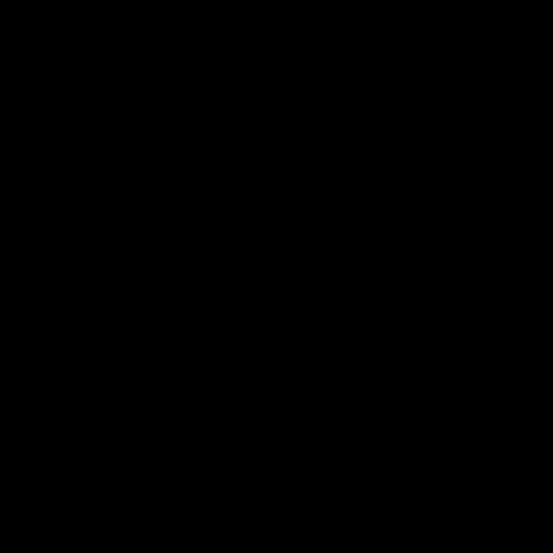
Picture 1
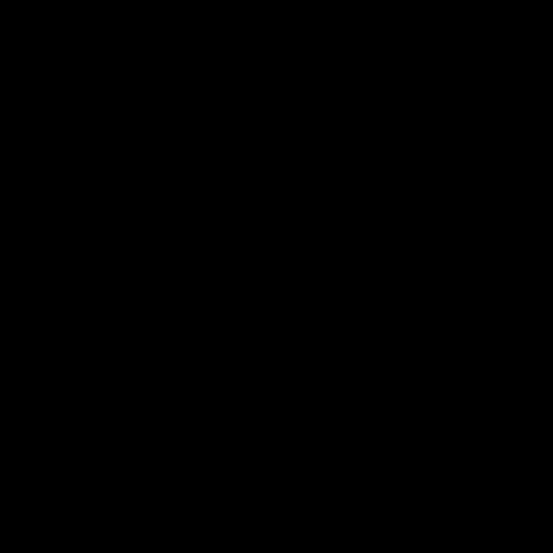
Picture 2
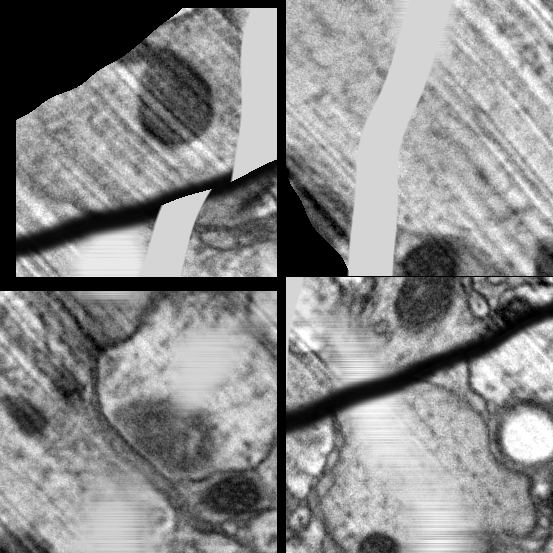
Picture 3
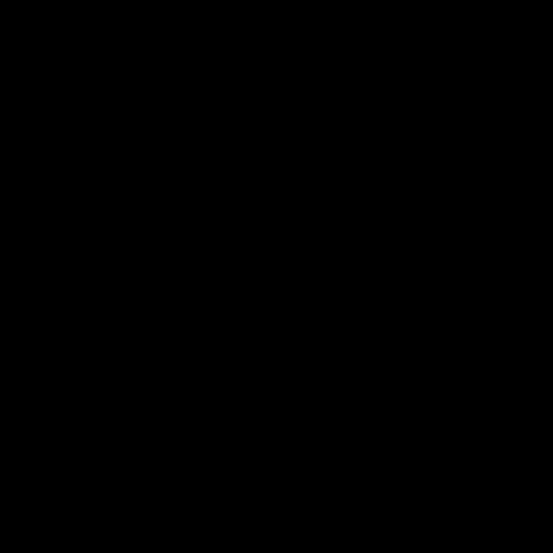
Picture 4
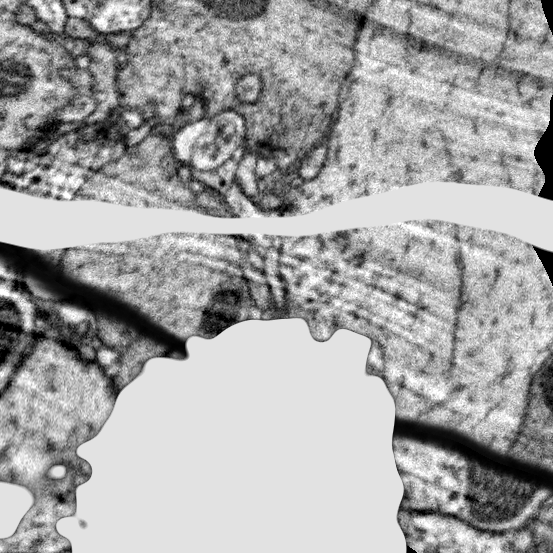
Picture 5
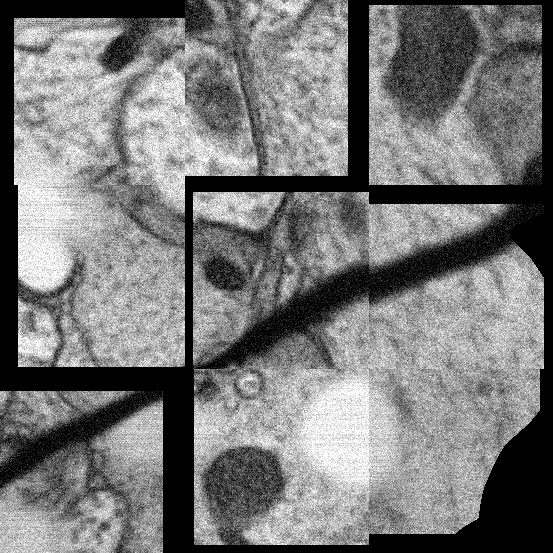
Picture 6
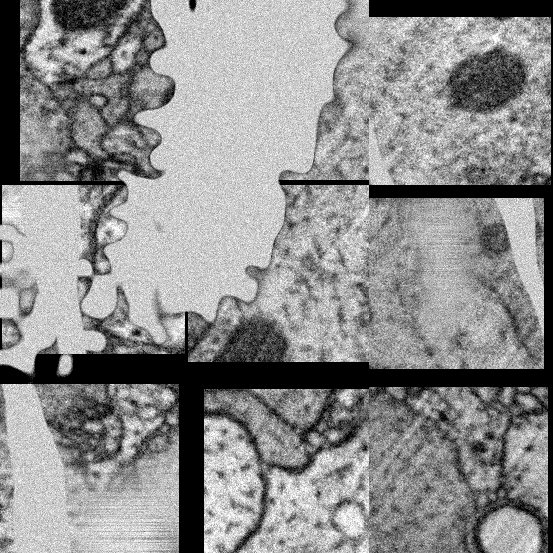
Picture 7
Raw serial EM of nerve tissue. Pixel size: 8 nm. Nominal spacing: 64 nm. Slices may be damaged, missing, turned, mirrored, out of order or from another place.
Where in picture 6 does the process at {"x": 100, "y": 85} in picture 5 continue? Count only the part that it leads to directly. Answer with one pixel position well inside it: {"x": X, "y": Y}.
{"x": 75, "y": 476}

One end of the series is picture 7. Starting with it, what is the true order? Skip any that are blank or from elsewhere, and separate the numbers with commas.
7, 5, 6, 3

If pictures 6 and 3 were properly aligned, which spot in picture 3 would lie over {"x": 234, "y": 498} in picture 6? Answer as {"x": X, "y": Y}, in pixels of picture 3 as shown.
{"x": 171, "y": 86}

